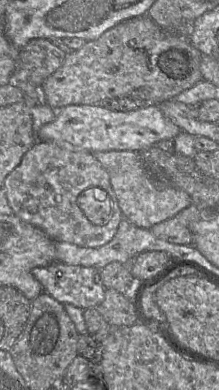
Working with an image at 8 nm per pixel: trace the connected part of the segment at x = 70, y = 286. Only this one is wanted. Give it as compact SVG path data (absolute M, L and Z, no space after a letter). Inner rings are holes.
M57 261L45 267L35 267L31 273L42 285L43 292L56 301L86 310L96 308L104 301L105 287L100 270Z

